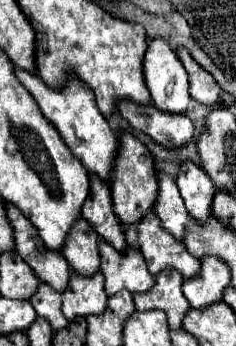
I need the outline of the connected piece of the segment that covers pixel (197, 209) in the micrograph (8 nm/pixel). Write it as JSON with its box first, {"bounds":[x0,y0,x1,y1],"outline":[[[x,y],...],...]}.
{"bounds":[176,161,216,223],"outline":[[[184,161],[176,175],[176,183],[188,213],[200,223],[208,221],[216,187],[212,185],[212,179],[204,173],[204,169],[192,161]]]}

